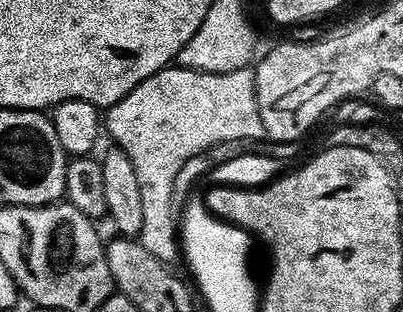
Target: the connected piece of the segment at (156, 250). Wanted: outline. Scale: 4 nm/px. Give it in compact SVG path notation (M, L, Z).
M181 67L162 69L144 79L131 93L124 95L120 103L105 110L104 129L110 132L110 141L127 153L135 167L144 209L140 234L142 245L152 251L156 259L167 263L174 263L180 257L180 221L172 211L172 187L176 183L176 175L180 175L180 167L184 167L192 155L200 155L216 143L228 143L232 139L261 142L266 137L254 90L254 70L250 67L227 73L205 73Z

